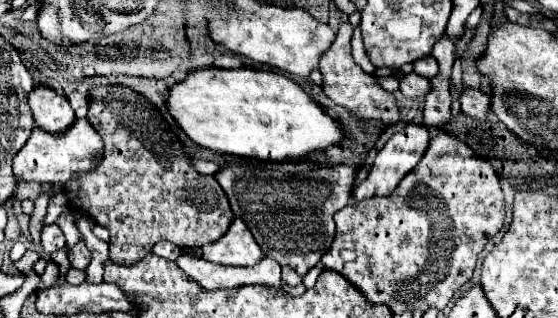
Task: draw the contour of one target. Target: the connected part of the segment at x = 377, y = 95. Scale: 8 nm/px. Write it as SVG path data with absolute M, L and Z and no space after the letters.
M342 22L332 46L322 54L320 58L320 72L324 76L322 88L328 94L330 100L336 104L342 104L350 108L356 116L364 120L382 120L384 124L396 124L398 122L398 106L390 92L386 92L370 74L366 74L352 58L350 54L350 42L354 36L354 26L350 22Z

